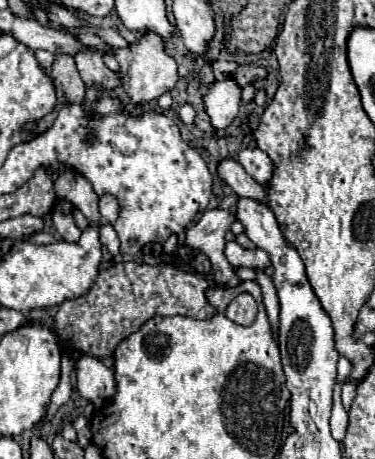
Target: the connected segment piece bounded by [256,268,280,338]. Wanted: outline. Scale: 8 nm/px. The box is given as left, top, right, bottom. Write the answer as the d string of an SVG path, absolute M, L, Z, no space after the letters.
M256 268L256 282L258 282L260 288L262 288L264 306L266 306L268 318L270 318L270 322L272 322L274 338L278 338L278 312L280 312L280 302L278 302L278 294L276 294L274 280L272 280L262 268Z

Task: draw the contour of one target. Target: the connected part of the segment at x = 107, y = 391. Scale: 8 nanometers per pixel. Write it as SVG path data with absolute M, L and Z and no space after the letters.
M82 354L76 362L76 374L78 374L76 388L82 398L94 404L106 404L114 396L116 392L114 374L98 358Z

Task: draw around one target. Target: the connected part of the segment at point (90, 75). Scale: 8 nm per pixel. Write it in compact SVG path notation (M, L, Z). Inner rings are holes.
M84 46L74 54L74 60L84 84L96 88L116 88L120 84L120 78L104 66L102 54L96 48Z

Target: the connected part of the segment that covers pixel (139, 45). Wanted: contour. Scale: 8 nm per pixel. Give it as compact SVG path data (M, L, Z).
M148 30L144 32L136 42L132 42L130 46L126 48L116 48L116 46L110 46L106 44L102 38L94 36L94 34L84 34L80 36L86 44L90 46L96 46L102 54L108 54L112 52L120 64L120 72L122 72L122 78L124 80L132 80L132 82L122 82L124 84L124 90L130 94L132 102L134 104L144 104L144 102L150 102L150 100L156 100L160 94L172 90L178 82L178 66L176 66L176 60L166 52L166 46L164 46L164 38L158 36L156 32Z

